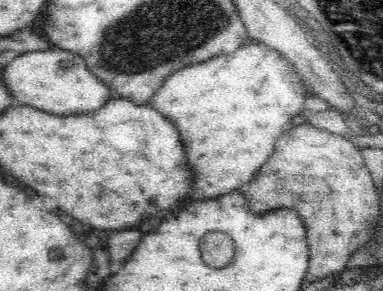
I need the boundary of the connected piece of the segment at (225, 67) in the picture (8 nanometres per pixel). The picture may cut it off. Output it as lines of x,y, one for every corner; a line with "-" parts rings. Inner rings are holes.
257,41
243,45
229,54
211,58
209,62
201,62
195,66
187,66
183,70
173,72
151,96
149,105
157,112
171,118
171,122
177,126
181,140
185,142
185,150
189,154
189,164
195,172
193,192
189,200
205,200
205,198
217,198
221,194
227,194
231,190
241,188
245,182
253,180
259,166
263,166
273,148
277,138
283,134
285,126
290,124
294,116
304,111
306,100
305,87
297,81
297,73
293,71
293,65
280,52
270,49
-
209,148
219,150
217,164
209,164

